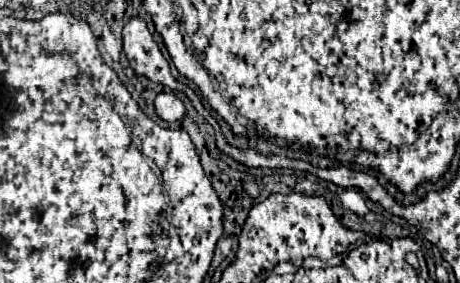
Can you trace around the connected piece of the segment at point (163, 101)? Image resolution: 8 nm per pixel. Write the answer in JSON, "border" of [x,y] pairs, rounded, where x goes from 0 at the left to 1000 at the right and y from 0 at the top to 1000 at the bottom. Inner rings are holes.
{"border":[[[346,329],[337,343],[337,399],[363,428],[363,435],[376,435],[376,428],[389,428],[398,406],[402,406],[402,378],[398,364],[380,343],[380,329]]]}

